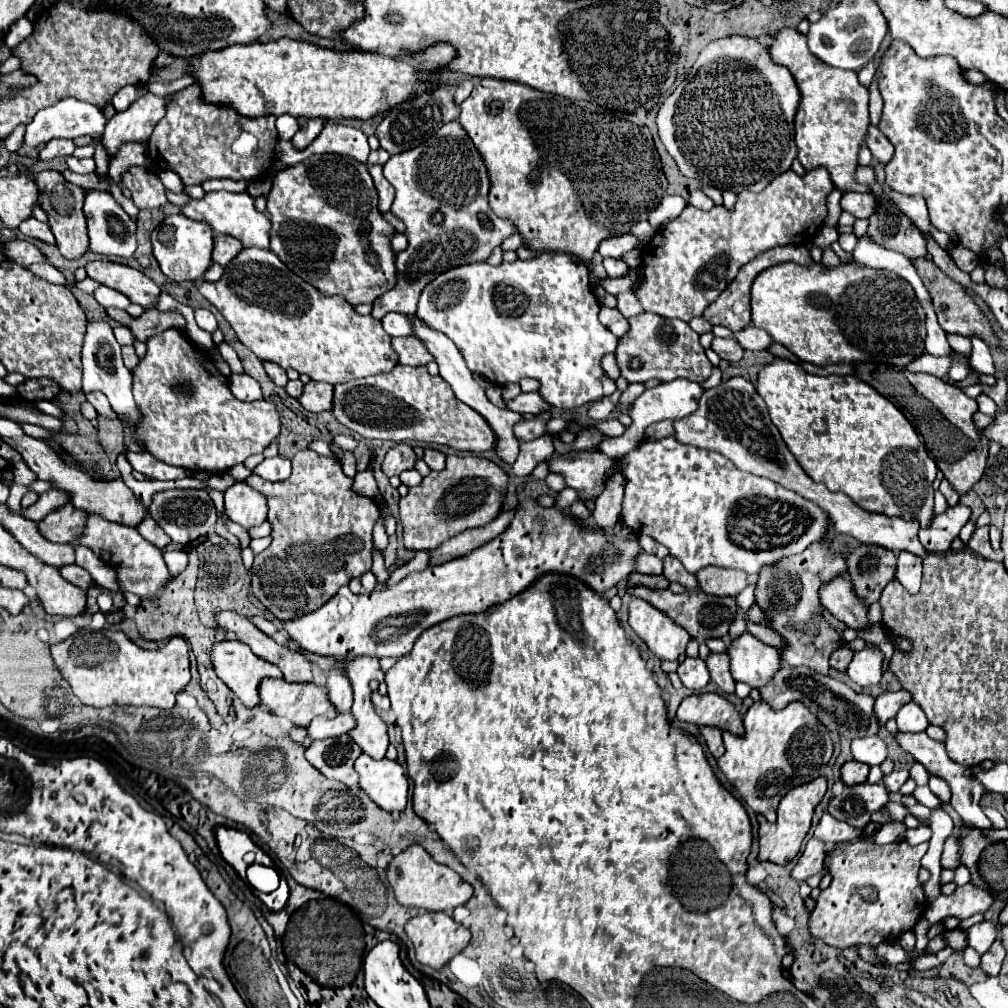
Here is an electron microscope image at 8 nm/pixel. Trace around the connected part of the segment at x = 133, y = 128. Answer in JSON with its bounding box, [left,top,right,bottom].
[103,93,173,155]

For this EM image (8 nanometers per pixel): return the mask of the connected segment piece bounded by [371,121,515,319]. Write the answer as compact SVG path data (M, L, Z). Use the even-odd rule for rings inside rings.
M457 121L443 125L431 139L427 139L419 147L399 153L399 155L393 155L385 163L383 171L385 171L387 181L395 187L395 201L391 205L391 213L405 223L405 237L407 237L409 245L405 251L395 255L395 263L397 263L395 287L389 289L385 295L381 295L381 299L373 301L371 315L375 319L381 319L389 311L415 313L421 291L439 273L449 271L459 265L485 261L491 255L491 251L503 243L503 239L507 239L509 235L515 233L515 227L509 219L501 219L491 211L491 207L487 203L487 193L489 193L487 169L481 161L481 155L475 149L475 145L471 143L471 139L467 137L467 133L461 129L461 125ZM435 213L443 215L443 219L441 219L441 223L437 223L437 227L435 227Z

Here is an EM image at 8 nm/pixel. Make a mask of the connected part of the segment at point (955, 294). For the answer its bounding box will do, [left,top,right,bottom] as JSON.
[911,259,997,343]

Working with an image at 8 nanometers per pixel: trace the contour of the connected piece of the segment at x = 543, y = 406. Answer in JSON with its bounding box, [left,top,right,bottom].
[507,393,553,415]

